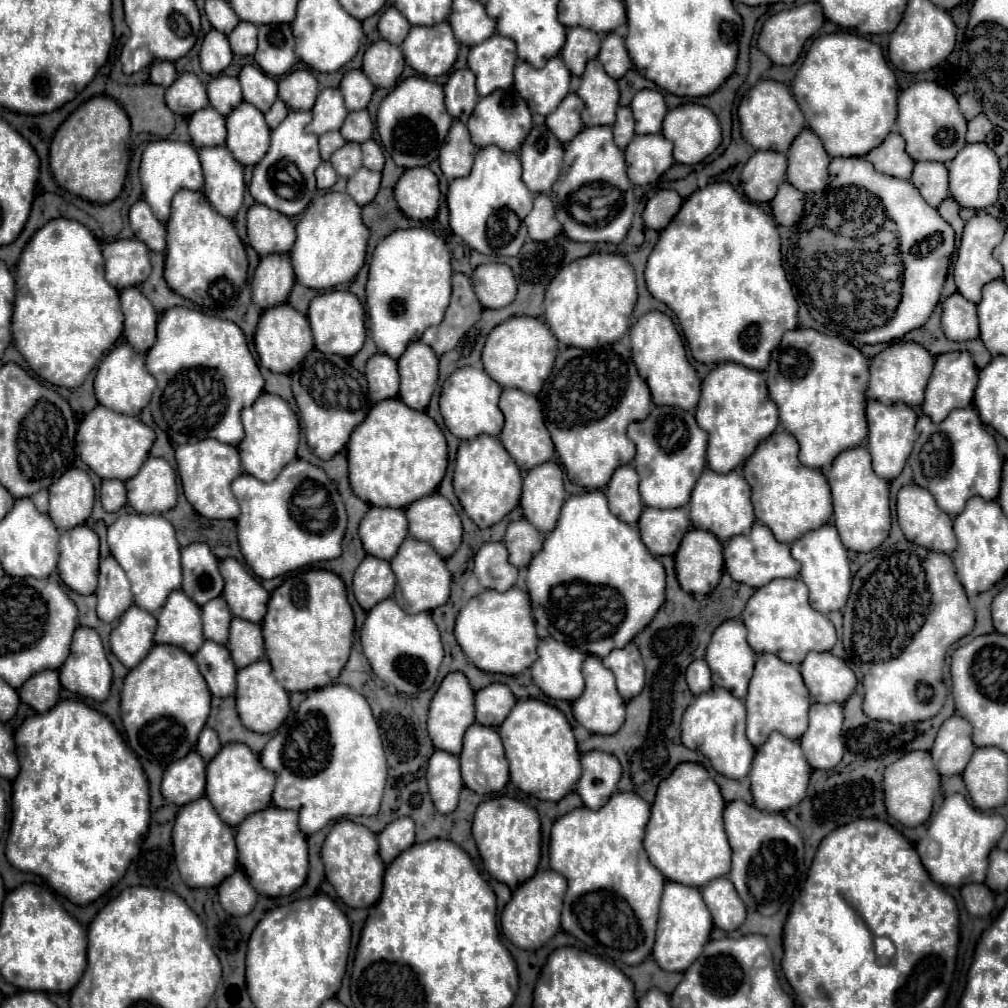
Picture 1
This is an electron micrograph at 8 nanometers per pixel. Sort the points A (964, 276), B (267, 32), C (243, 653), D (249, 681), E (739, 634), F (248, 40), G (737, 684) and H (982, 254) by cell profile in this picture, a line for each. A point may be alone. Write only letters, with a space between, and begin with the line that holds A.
A H
B
C
D
E G
F

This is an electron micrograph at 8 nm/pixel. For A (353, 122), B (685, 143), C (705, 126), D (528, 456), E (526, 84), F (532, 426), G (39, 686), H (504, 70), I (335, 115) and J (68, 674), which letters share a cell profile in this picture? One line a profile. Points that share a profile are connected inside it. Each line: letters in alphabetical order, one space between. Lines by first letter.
A
B C
D F
E
G
H
I
J

